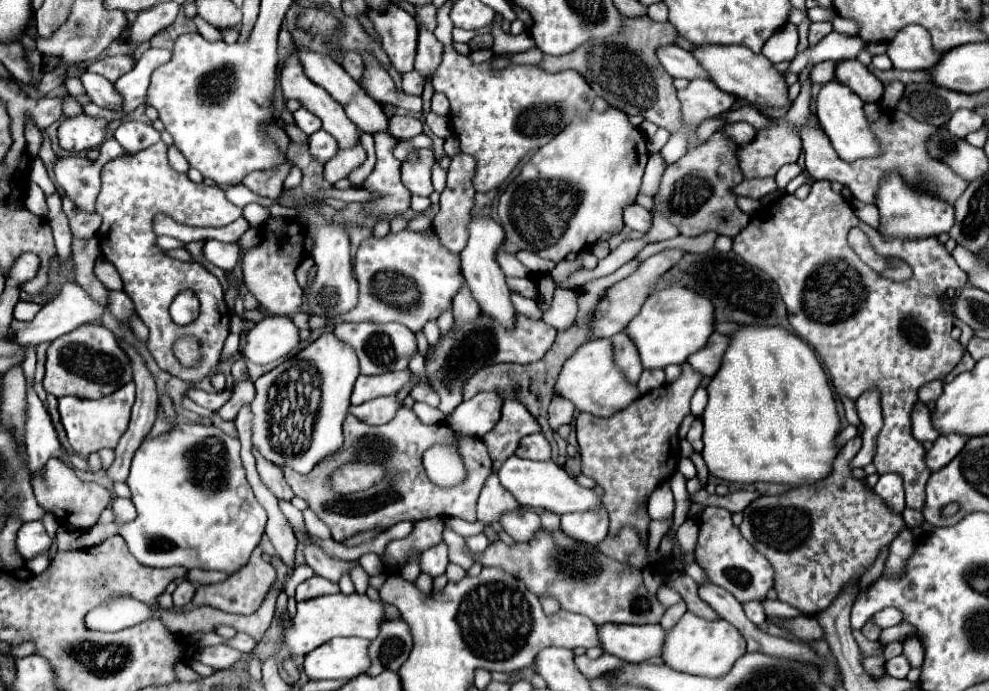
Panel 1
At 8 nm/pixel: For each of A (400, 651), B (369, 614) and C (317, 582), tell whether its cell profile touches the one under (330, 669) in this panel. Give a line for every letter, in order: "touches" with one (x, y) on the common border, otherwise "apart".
A: touches (369, 657)
B: touches (334, 638)
C: apart

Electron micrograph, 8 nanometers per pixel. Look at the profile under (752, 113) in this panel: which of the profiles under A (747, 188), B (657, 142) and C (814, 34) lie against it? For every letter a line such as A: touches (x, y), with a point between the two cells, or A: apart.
A: apart
B: apart
C: apart

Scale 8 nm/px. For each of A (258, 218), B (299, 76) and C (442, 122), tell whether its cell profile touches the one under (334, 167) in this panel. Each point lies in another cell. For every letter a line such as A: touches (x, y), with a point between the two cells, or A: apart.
A: apart
B: touches (350, 146)
C: apart

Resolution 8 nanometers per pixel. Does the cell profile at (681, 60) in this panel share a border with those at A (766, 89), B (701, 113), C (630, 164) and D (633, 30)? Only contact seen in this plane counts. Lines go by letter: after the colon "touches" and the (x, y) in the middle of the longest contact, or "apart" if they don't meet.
A: touches (701, 64)
B: touches (699, 78)
C: apart
D: touches (660, 62)

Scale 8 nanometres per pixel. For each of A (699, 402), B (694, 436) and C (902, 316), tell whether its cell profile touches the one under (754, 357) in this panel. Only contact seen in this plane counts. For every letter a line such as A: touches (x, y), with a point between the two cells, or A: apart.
A: touches (706, 401)
B: touches (702, 434)
C: touches (819, 359)

